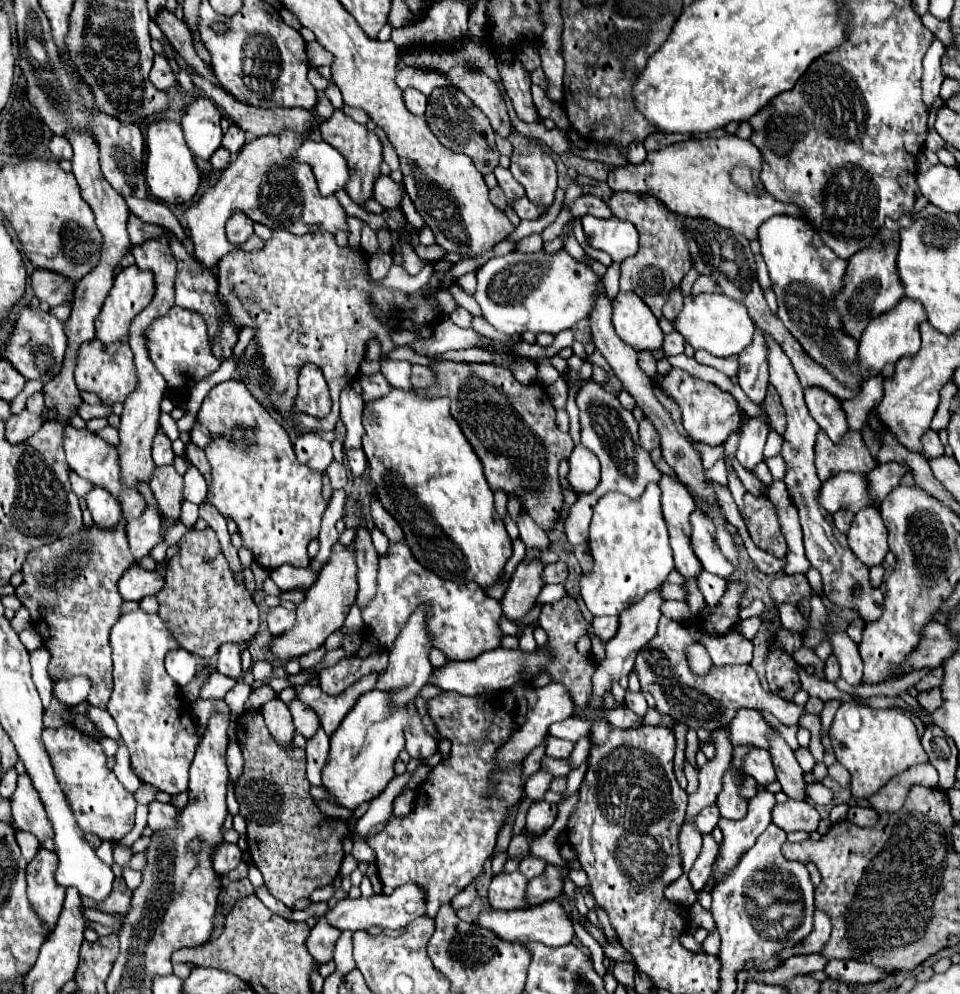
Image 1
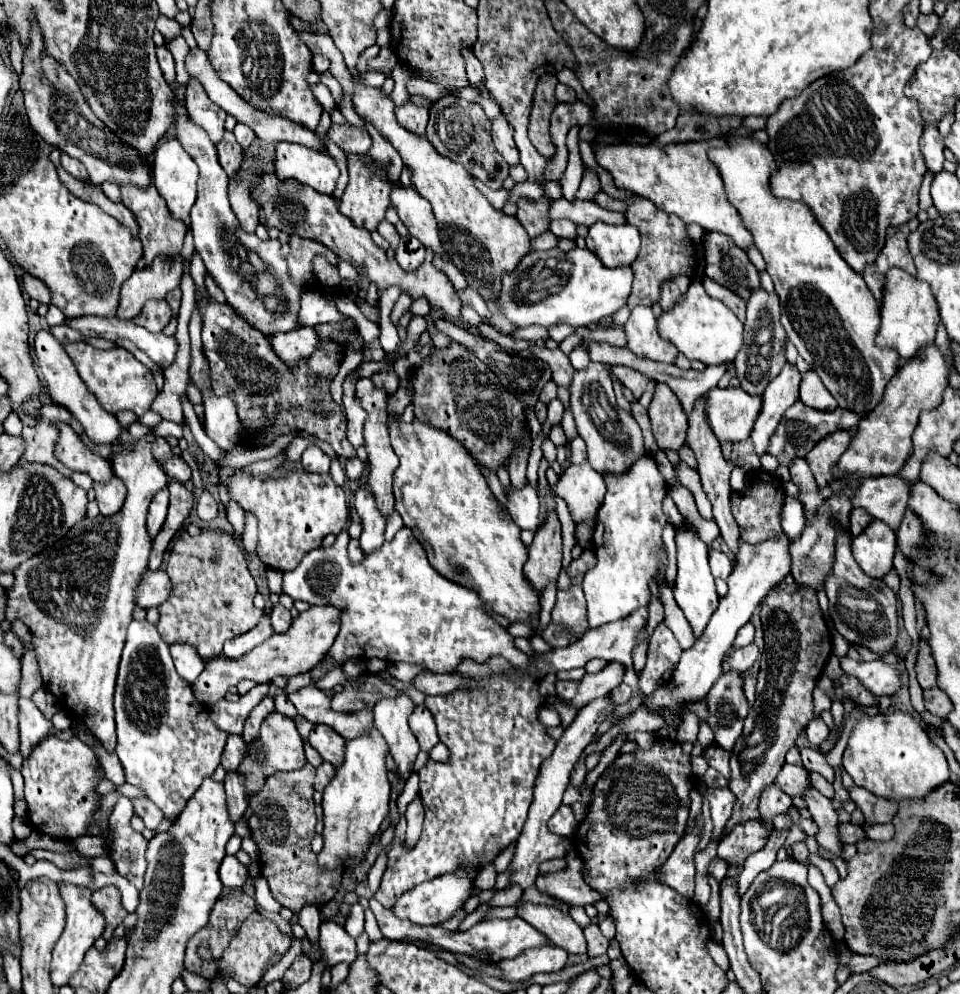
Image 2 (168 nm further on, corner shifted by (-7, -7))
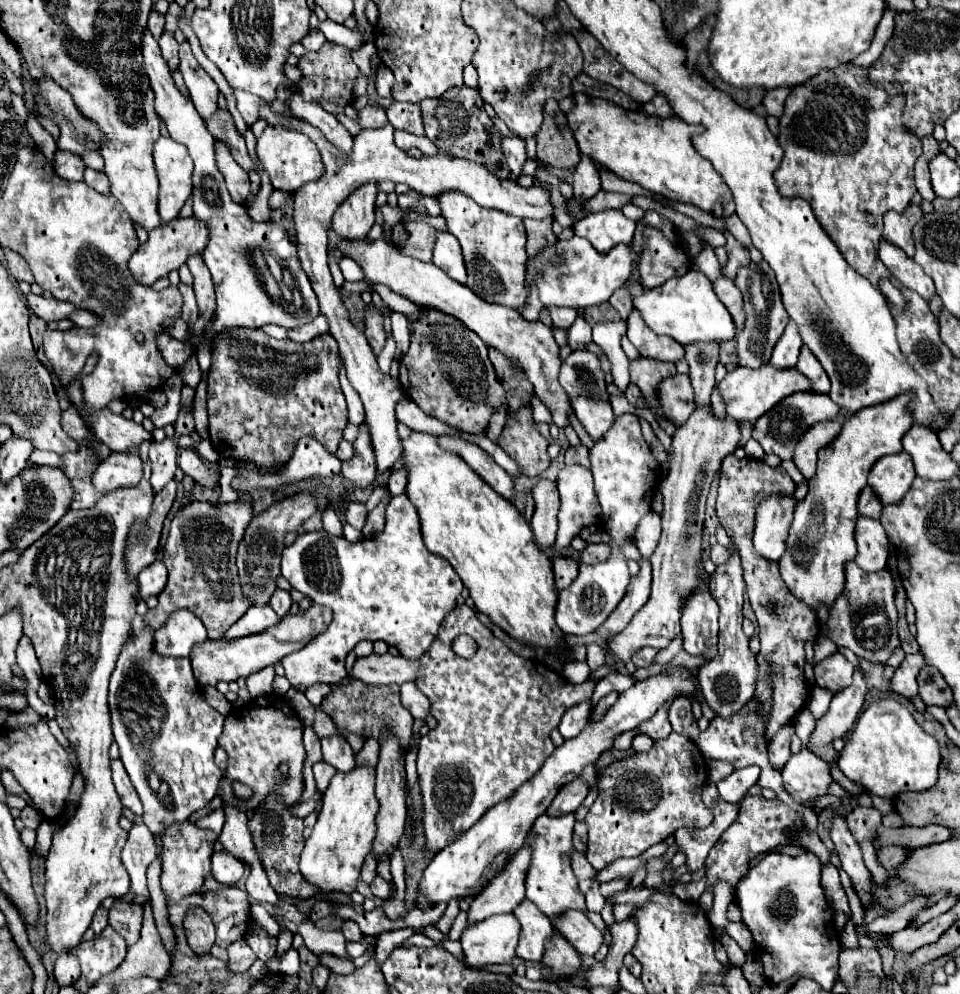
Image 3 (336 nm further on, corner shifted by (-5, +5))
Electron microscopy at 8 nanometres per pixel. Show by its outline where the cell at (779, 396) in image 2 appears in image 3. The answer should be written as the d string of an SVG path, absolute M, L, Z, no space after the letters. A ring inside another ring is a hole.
M788 321L780 341L776 343L776 349L772 351L770 363L778 369L794 367L798 361L798 355L800 355L800 347L802 347L802 339L798 333L798 325L794 321Z

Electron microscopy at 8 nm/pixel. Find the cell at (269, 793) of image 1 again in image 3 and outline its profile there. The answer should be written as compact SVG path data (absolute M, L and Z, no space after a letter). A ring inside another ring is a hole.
M268 797L268 801L260 805L260 809L256 809L254 817L248 821L248 827L252 833L254 849L260 857L260 863L268 875L272 889L278 895L288 895L288 897L298 897L298 899L314 897L318 889L308 885L308 881L304 881L298 871L298 859L304 847L304 837L302 837L304 821L298 817L292 817L288 811L288 805L280 805L276 797Z

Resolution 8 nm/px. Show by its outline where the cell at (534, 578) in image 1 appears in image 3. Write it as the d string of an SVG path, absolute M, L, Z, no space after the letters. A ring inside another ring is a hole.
M542 479L532 489L532 495L534 495L536 509L534 509L530 527L534 531L536 545L540 549L550 549L550 545L554 545L554 541L556 541L556 531L558 531L556 513L558 513L560 501L558 501L558 493L556 493L556 483Z

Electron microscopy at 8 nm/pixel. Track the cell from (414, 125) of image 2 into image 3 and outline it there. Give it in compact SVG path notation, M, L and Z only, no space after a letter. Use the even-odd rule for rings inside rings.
M392 103L386 109L386 115L388 115L388 121L394 129L402 129L402 131L408 131L408 133L418 135L418 137L424 135L418 105L414 105L414 103Z

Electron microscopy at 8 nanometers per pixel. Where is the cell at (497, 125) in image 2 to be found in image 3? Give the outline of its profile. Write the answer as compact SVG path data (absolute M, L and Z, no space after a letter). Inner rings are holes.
M504 137L502 139L502 149L504 149L504 155L506 155L506 161L508 161L508 167L510 167L510 173L514 177L520 177L522 175L522 167L524 167L524 161L526 161L526 147L524 147L524 141L520 137Z

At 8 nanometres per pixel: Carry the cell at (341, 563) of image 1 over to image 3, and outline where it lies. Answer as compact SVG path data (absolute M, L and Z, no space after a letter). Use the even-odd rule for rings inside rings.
M312 605L308 611L298 611L296 615L282 617L278 625L274 625L272 629L266 629L264 633L256 633L256 635L240 637L240 639L220 639L220 641L206 639L202 643L196 643L190 653L194 677L196 681L200 681L200 685L206 685L206 683L216 685L220 681L230 683L230 681L238 681L240 677L246 679L248 675L278 663L288 653L302 649L308 641L312 641L312 637L322 633L330 625L330 621L332 621L332 609L324 605Z

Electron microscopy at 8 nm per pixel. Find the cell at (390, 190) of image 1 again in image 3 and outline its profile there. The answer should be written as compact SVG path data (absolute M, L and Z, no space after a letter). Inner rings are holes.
M438 233L432 263L440 267L444 273L448 273L448 277L452 277L454 281L466 285L466 265L464 265L462 249L456 237L452 237L450 233Z

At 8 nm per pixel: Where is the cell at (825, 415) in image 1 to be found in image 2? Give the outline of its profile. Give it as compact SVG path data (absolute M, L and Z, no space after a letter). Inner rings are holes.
M814 371L806 373L806 377L800 383L800 401L804 405L808 405L812 409L820 409L820 411L834 411L838 407L834 397L822 385L820 377Z

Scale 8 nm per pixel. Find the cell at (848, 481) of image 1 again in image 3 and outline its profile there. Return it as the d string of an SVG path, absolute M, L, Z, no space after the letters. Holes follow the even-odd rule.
M896 453L896 455L884 455L880 457L870 475L868 475L868 485L876 489L876 495L880 497L882 505L896 503L906 495L914 481L914 465L908 453Z

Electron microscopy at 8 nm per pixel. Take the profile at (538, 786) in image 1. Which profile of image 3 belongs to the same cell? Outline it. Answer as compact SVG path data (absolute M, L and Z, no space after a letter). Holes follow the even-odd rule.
M524 845L508 867L480 893L474 897L468 909L468 925L484 921L490 915L512 913L514 907L526 897L524 881L530 865L530 849Z

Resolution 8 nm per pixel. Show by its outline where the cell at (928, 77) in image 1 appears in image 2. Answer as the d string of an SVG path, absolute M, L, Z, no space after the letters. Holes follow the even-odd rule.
M926 123L924 133L922 133L922 155L926 159L926 167L934 173L942 171L942 163L944 163L944 143L938 131L936 123Z

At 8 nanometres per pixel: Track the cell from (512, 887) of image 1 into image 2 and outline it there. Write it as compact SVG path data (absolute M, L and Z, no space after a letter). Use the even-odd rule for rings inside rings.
M518 901L516 913L520 919L528 921L532 927L542 931L554 945L574 955L586 953L586 939L582 935L582 927L574 923L572 917L562 915L560 909L550 905L534 905Z

